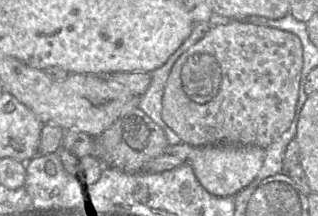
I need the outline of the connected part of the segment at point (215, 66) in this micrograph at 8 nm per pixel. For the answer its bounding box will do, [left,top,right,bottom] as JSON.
[161,21,302,149]

